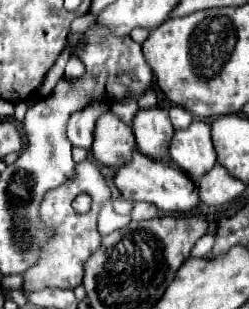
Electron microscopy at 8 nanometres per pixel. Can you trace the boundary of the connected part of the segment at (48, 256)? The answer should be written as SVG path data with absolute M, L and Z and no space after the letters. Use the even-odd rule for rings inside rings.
M91 161L77 163L73 177L65 185L59 185L57 189L49 191L45 195L45 199L41 203L41 219L45 221L45 225L49 225L49 229L55 231L55 237L43 247L39 263L23 273L25 283L27 283L25 291L37 291L43 287L75 289L77 285L81 285L85 261L89 259L89 255L95 253L95 249L101 247L101 235L97 231L97 213L99 213L99 207L103 205L103 201L107 201L107 199L111 199L111 191L107 187L103 175L99 173L97 165ZM79 193L87 193L93 199L91 209L85 215L77 215L71 207L73 199Z

